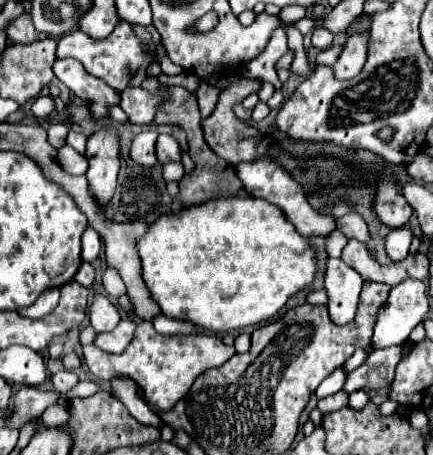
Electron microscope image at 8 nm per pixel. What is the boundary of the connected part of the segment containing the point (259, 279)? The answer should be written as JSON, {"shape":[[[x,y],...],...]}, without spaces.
{"shape":[[[217,196],[217,198],[211,198],[203,204],[195,204],[195,206],[187,206],[187,208],[179,208],[177,212],[169,212],[169,214],[161,214],[151,226],[149,226],[149,232],[145,236],[141,236],[137,240],[137,254],[141,258],[141,276],[143,276],[143,282],[151,294],[151,298],[159,304],[161,308],[161,314],[165,314],[167,318],[175,318],[175,320],[183,320],[183,322],[191,322],[193,326],[199,326],[203,330],[209,330],[209,332],[217,332],[217,334],[225,334],[225,332],[233,332],[233,330],[239,330],[243,326],[249,326],[249,324],[259,324],[263,320],[269,320],[273,318],[287,302],[289,296],[293,296],[295,292],[299,292],[301,288],[309,286],[313,276],[315,276],[315,252],[311,248],[311,244],[301,238],[297,234],[297,230],[293,228],[293,224],[289,224],[283,216],[283,212],[265,202],[265,200],[257,200],[257,198],[241,198],[241,196],[233,196],[233,198],[227,198],[227,196]]]}

